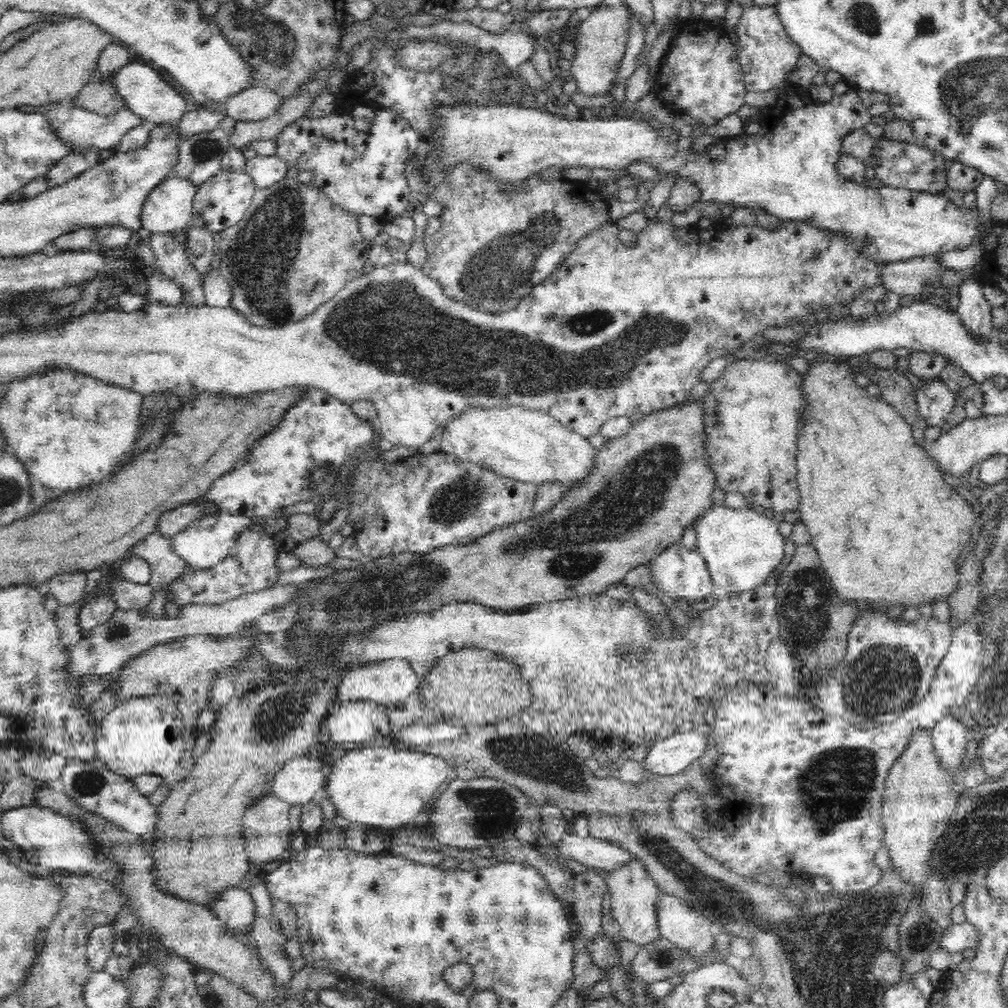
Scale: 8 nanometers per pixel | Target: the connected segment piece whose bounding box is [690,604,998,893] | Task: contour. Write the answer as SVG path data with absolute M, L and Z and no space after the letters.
M977 606L975 615L969 620L969 623L963 624L953 629L952 642L949 646L947 655L944 656L940 666L938 667L936 678L931 684L931 691L916 706L910 708L910 711L904 712L904 716L900 716L896 722L892 724L882 724L874 729L858 729L850 725L845 719L838 716L831 716L822 709L816 707L812 702L800 702L796 698L788 698L786 694L776 692L770 684L762 684L762 686L748 686L748 688L734 688L726 691L726 696L720 700L718 708L716 708L716 719L712 722L712 730L715 734L715 747L718 752L718 759L713 768L714 777L718 790L720 790L720 798L726 806L724 814L720 816L720 820L716 822L708 822L706 816L702 818L702 822L692 830L690 834L706 856L712 858L715 862L720 862L726 869L734 871L742 877L748 879L758 876L758 874L768 874L768 872L786 872L788 875L794 876L822 876L826 878L833 886L833 892L862 892L868 890L875 884L880 882L883 870L874 864L874 857L878 849L882 846L885 839L885 826L881 818L881 803L883 802L884 788L887 777L889 776L889 768L896 763L909 742L909 737L919 729L932 729L941 717L950 713L950 708L960 708L962 704L968 702L968 696L976 686L976 680L982 672L984 664L992 664L998 656L998 647L994 647L992 643L984 643L984 637L976 631L978 624L982 624L980 617L980 608Z

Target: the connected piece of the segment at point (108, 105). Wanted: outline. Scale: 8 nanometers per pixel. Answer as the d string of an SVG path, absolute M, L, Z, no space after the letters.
M111 79L83 86L75 97L75 102L90 112L98 112L106 116L127 108L124 97L118 92L117 86L111 82Z

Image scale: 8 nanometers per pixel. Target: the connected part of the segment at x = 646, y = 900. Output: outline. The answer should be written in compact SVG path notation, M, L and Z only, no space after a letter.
M632 860L628 866L612 871L607 878L613 917L620 925L619 934L624 940L644 946L660 936L656 923L656 901L661 893L657 882L649 875L644 864Z

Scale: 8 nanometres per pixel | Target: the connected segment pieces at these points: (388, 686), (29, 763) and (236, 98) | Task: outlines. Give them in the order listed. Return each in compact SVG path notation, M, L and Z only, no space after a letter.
M392 659L377 663L366 663L353 668L348 668L334 694L334 704L344 704L346 701L372 701L378 704L396 704L405 702L410 694L418 692L420 681L412 671L410 663L404 659Z
M49 749L39 752L32 750L19 761L19 768L26 778L42 781L56 781L66 765L67 759L64 756Z
M256 84L228 96L221 106L225 109L228 118L252 122L272 116L272 112L278 110L280 100L282 97L279 94Z

